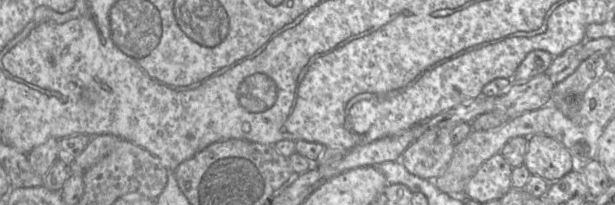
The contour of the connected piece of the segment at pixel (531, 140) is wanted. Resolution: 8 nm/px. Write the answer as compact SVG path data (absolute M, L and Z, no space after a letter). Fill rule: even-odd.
M544 134L532 135L528 138L524 165L532 175L538 175L549 183L561 179L574 168L571 152L561 142Z

